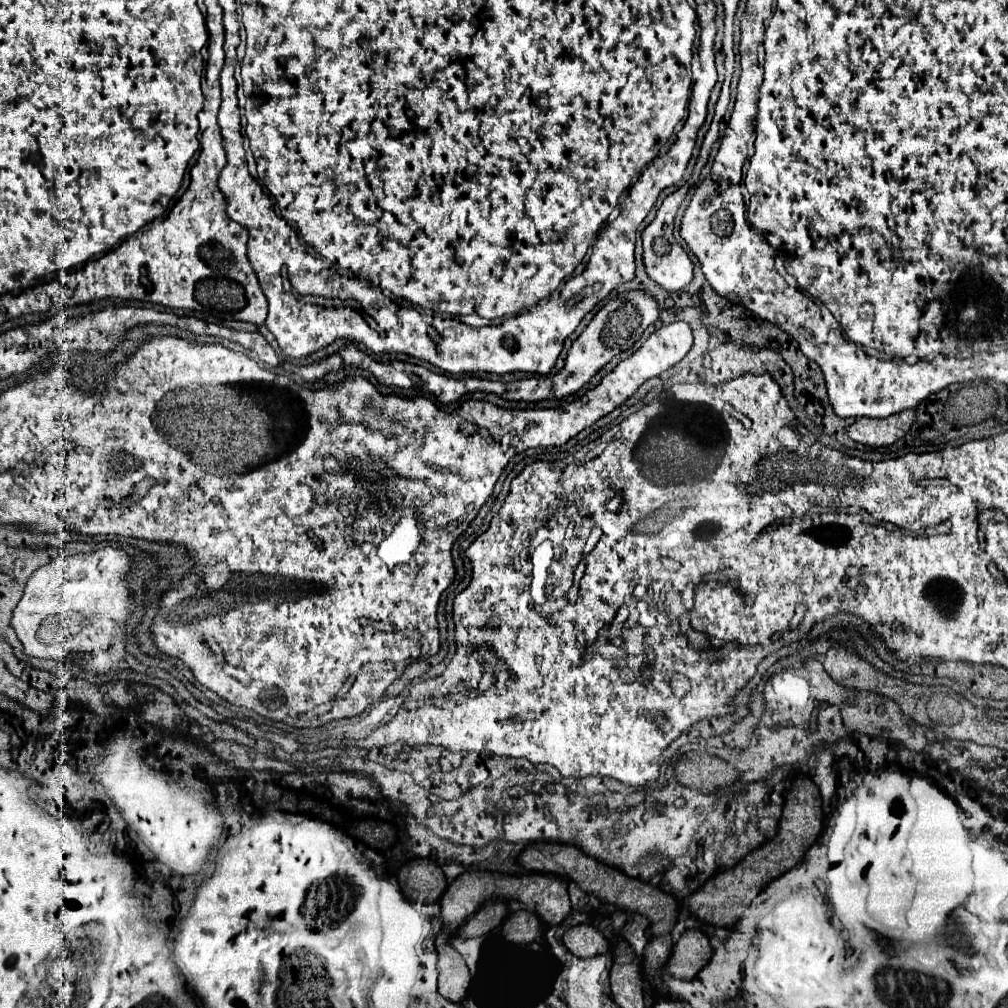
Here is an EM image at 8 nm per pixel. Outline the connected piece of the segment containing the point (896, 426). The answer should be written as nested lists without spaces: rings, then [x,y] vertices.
[[[902,411],[892,419],[858,419],[846,433],[858,443],[872,447],[886,447],[902,439],[916,419],[916,411]]]

